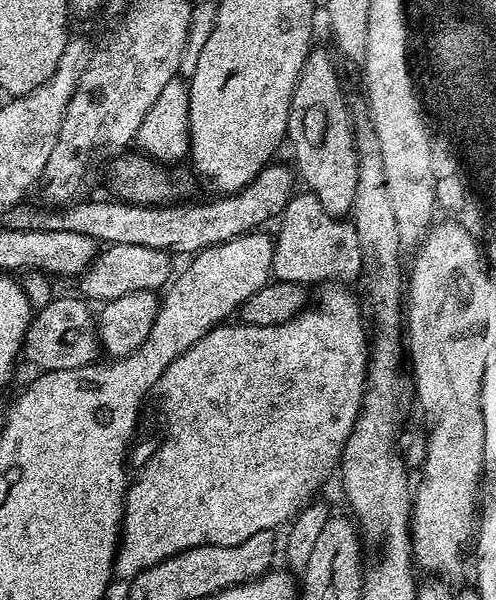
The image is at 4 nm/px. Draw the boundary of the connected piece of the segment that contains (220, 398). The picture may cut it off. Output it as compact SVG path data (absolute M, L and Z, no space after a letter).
M326 284L321 287L322 290L318 294L318 307L315 310L311 308L303 309L297 317L294 317L288 322L277 323L274 327L254 327L245 324L237 324L238 326L230 326L231 324L223 324L216 326L208 331L200 340L196 340L196 344L192 344L192 348L185 350L176 360L172 360L172 364L168 364L168 368L162 374L160 383L160 391L162 390L162 414L166 417L166 439L158 446L158 451L151 456L146 462L146 467L142 470L142 475L138 479L129 483L126 491L126 505L124 507L124 517L120 527L120 541L118 543L118 552L114 555L114 574L117 577L122 577L123 580L135 578L142 570L152 568L156 564L160 564L164 560L168 560L172 556L176 556L185 550L191 550L194 546L239 546L245 542L249 542L251 538L257 538L260 532L265 530L274 532L277 531L277 526L285 527L294 521L303 507L315 497L313 495L318 490L318 485L329 476L330 473L339 469L342 453L346 448L346 441L352 432L352 428L358 419L358 413L362 411L362 397L366 391L366 359L368 357L368 322L364 317L364 306L361 301L357 302L352 295L349 294L347 287L342 284Z

